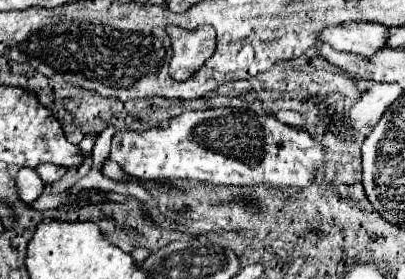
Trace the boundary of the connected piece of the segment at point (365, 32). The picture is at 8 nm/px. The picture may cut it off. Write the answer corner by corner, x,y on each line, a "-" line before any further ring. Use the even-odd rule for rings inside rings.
345,23
339,27
325,27
319,31
319,39
329,43
337,51
375,55
375,51
385,47
387,27
379,23

